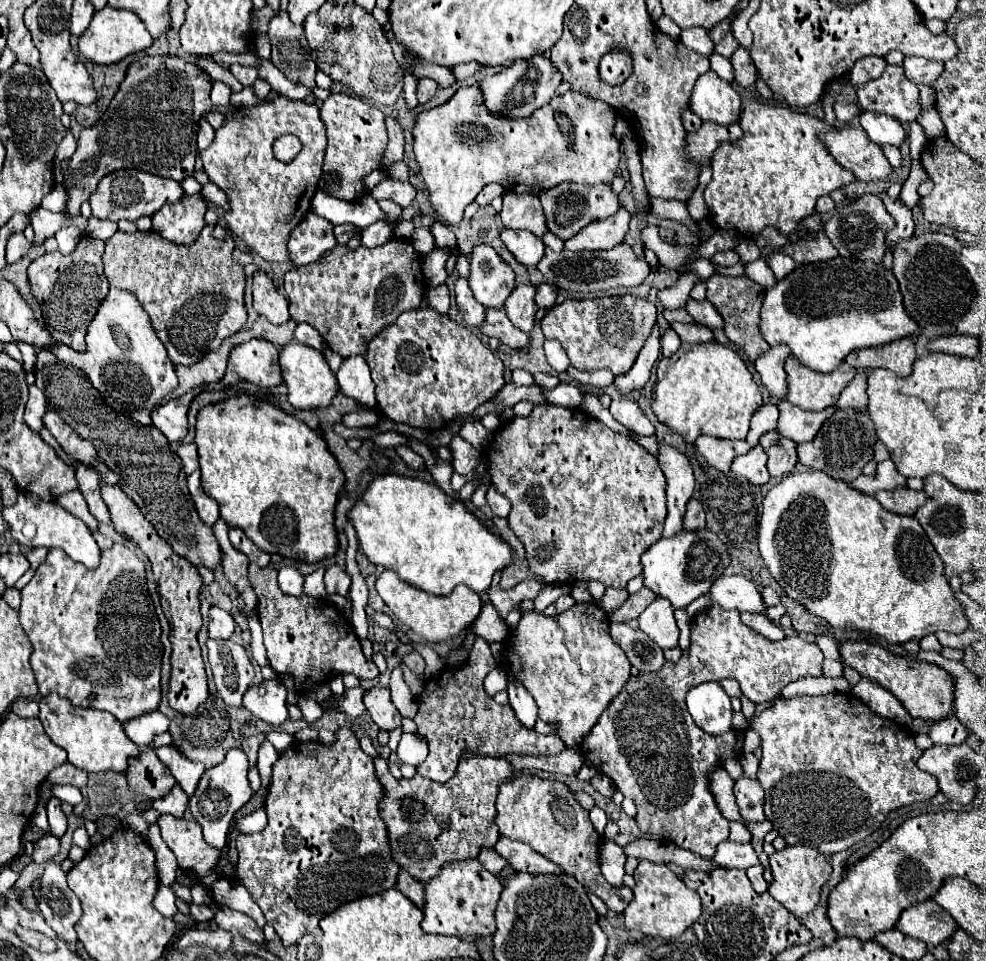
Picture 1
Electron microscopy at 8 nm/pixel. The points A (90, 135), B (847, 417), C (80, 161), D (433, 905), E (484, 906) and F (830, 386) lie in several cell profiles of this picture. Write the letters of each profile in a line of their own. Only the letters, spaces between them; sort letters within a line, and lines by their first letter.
A C
B
D E
F

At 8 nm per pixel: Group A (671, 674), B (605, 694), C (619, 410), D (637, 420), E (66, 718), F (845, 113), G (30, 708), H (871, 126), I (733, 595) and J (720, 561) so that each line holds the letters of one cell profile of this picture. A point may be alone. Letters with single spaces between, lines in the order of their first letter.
A
B
C D
E
F
G
H
I
J

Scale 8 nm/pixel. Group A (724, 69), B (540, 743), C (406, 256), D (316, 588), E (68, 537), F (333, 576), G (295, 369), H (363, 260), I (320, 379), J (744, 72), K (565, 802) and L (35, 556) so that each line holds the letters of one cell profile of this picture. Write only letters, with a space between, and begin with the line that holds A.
A
B
C H
D
E
F
G I
J
K
L

